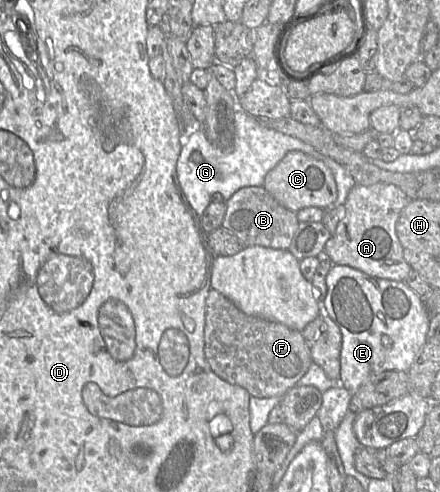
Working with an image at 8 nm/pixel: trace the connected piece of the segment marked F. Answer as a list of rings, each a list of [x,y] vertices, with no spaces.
[[[213,288],[209,290],[205,303],[205,358],[217,376],[244,388],[250,396],[284,396],[313,363],[300,331],[265,318],[246,315]]]

